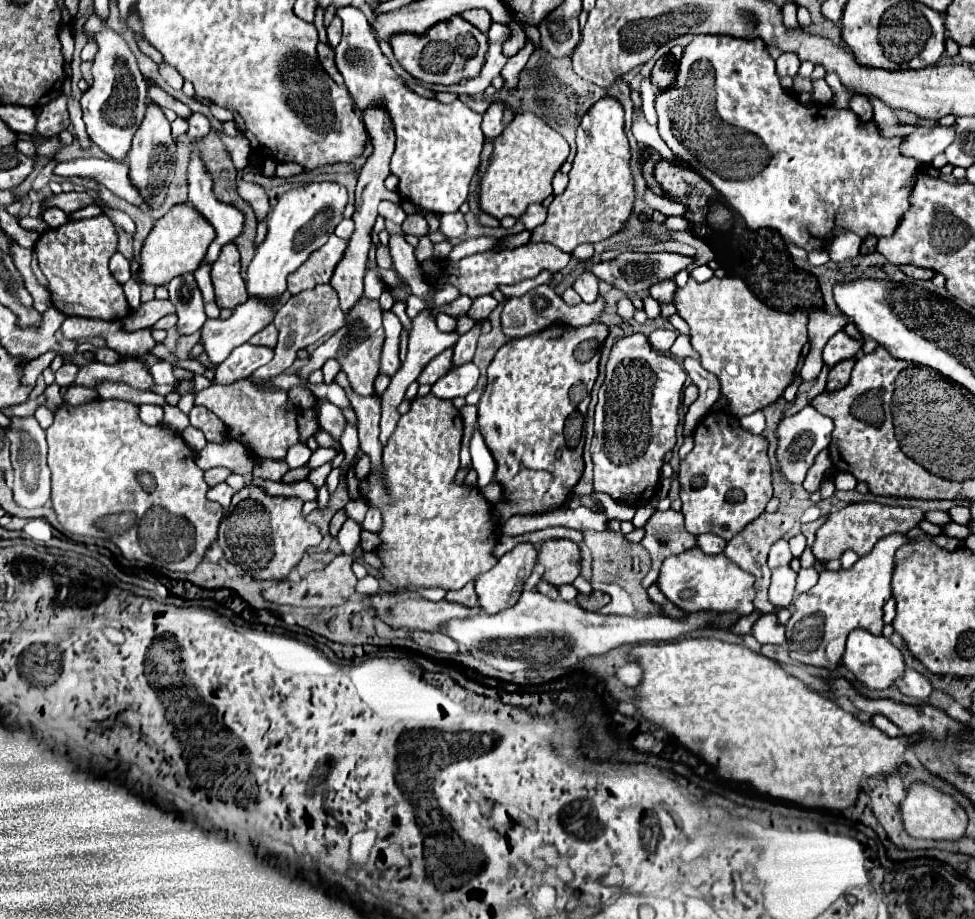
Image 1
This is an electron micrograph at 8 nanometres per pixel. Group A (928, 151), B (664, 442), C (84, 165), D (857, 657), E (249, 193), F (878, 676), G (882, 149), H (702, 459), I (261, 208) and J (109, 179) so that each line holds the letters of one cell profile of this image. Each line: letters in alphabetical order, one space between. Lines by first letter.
A
B
C J
D F
E I
G
H

